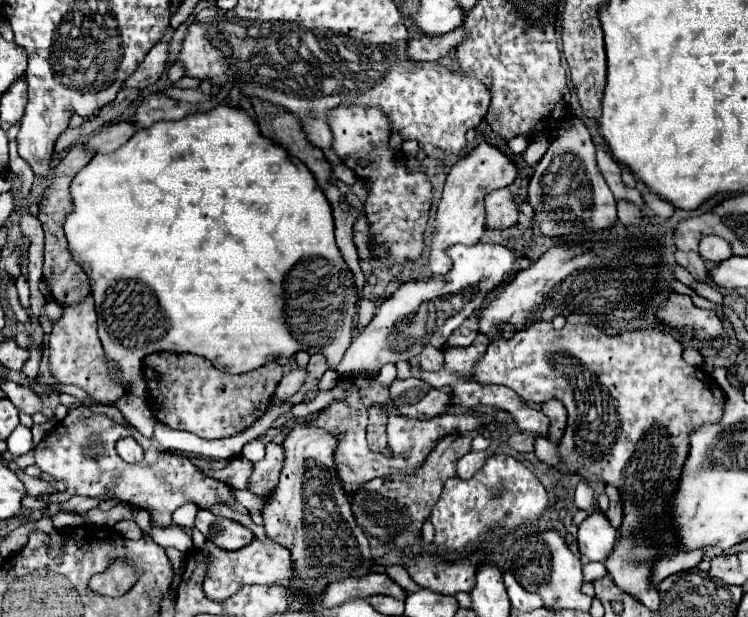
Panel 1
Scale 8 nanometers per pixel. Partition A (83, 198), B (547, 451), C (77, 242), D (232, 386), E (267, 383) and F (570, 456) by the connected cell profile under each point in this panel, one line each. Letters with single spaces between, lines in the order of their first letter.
A C
B
D E
F

